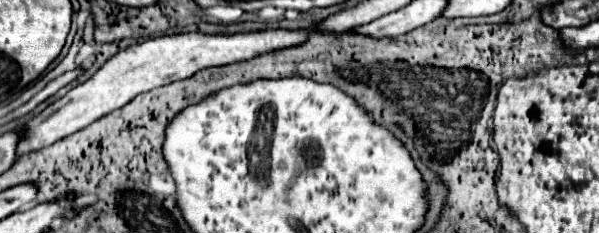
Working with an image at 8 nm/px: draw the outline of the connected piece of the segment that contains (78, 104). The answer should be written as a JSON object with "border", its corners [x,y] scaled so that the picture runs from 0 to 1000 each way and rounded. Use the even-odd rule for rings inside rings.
{"border":[[[447,124],[431,142],[397,142],[397,150],[341,150],[341,142],[290,142],[254,159],[227,202],[214,202],[197,219],[184,262],[177,262],[157,330],[117,382],[104,425],[80,451],[67,494],[33,536],[33,605],[30,605],[30,674],[67,648],[134,554],[164,519],[167,502],[207,459],[230,399],[280,365],[297,339],[321,330],[331,296],[361,288],[394,262],[421,253],[434,227],[457,219],[467,202],[487,202],[511,176],[511,133],[474,133],[474,124]]]}

